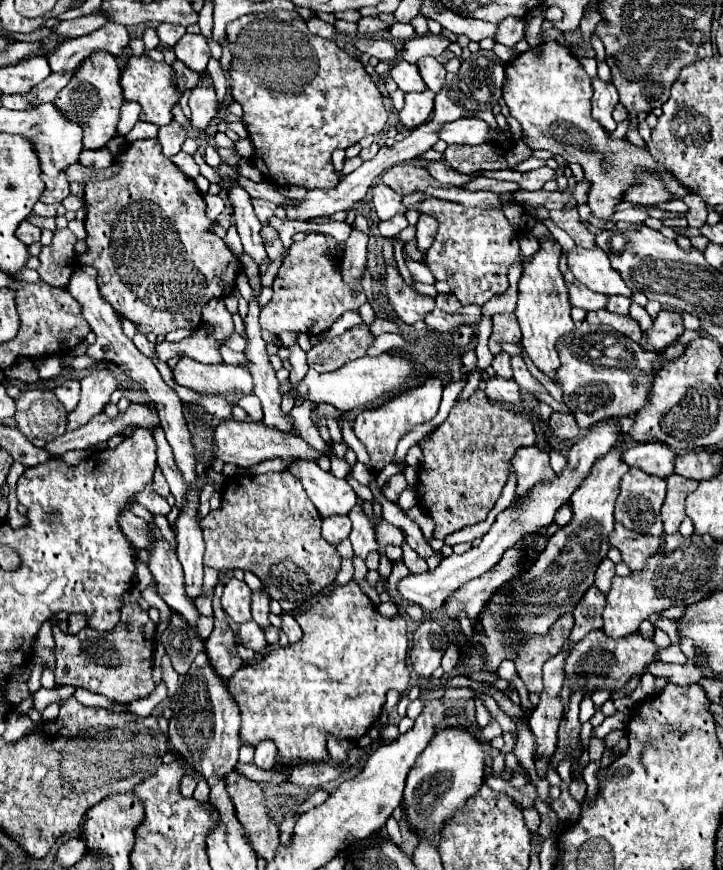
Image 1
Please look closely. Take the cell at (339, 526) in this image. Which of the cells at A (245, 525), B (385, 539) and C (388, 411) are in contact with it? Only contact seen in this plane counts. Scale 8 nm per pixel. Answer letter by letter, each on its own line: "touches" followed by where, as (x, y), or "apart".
A: touches (322, 536)
B: apart
C: apart

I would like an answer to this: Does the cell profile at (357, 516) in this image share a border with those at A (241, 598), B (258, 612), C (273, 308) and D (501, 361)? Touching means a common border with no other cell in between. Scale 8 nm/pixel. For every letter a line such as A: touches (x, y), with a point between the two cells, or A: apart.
A: apart
B: apart
C: apart
D: apart

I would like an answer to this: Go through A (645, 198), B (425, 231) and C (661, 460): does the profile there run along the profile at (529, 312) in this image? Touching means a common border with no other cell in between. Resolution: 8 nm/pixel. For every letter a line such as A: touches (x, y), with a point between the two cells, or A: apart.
A: apart
B: apart
C: apart

